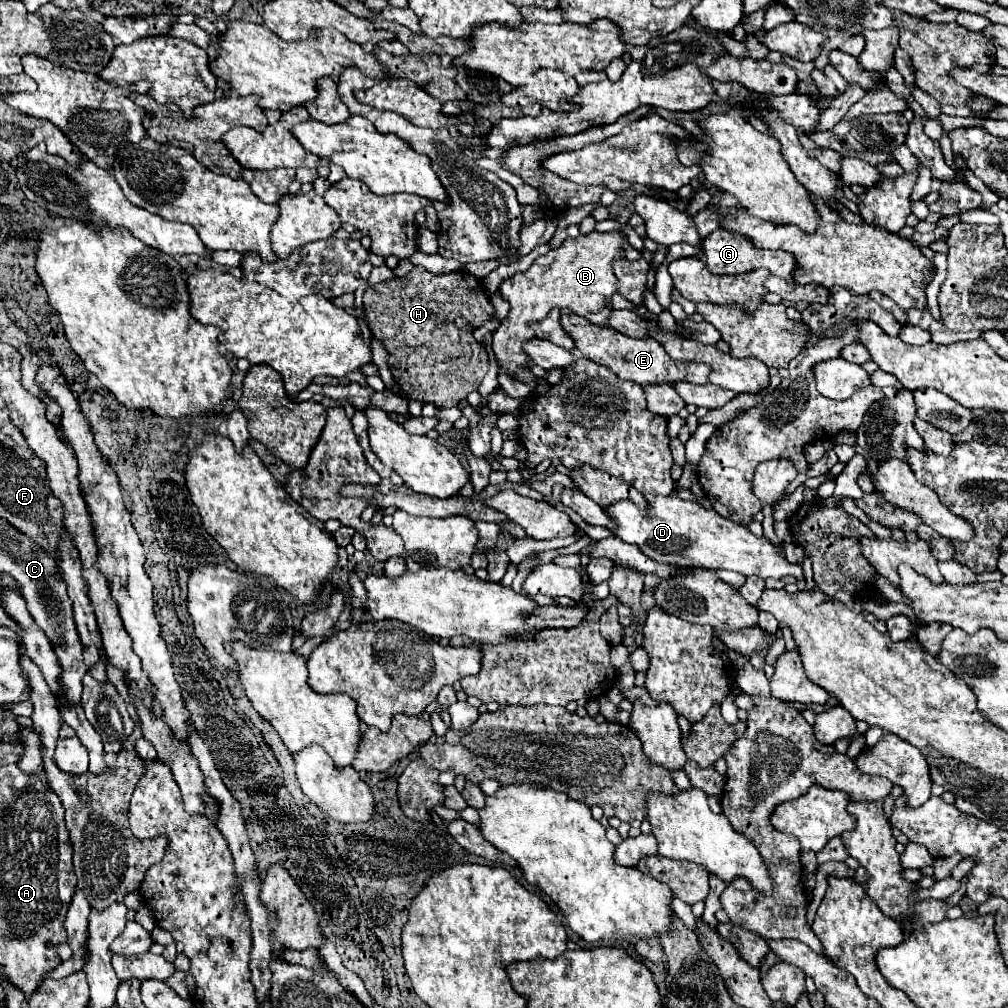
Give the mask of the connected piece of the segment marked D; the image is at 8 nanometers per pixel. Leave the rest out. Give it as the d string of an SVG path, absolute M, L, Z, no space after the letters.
M646 495L650 509L648 511L640 511L634 503L630 501L620 501L612 507L606 509L606 513L616 521L618 529L614 535L618 535L624 541L634 541L648 557L656 557L658 561L664 563L678 563L678 557L694 557L694 561L702 561L704 569L726 569L726 571L736 571L742 573L744 577L760 577L760 579L782 579L782 577L796 577L796 579L804 579L804 571L800 563L790 563L786 559L786 555L780 553L780 547L774 545L770 539L766 537L756 537L754 533L748 531L748 527L726 521L726 517L718 517L718 513L714 513L714 509L704 509L698 503L692 501L682 501L680 497L660 497L660 495Z

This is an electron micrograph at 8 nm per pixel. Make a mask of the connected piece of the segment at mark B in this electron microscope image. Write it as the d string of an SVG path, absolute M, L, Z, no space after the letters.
M622 229L606 233L592 231L580 237L566 237L558 249L540 255L528 271L516 273L500 285L502 297L510 303L510 311L500 321L500 327L492 337L498 369L506 369L510 379L518 379L518 369L530 369L530 357L524 351L524 343L536 339L530 323L544 321L544 317L554 307L566 307L572 313L590 319L594 325L608 325L608 317L614 311L612 295L618 293L612 263L618 257L626 257L626 249L622 245L624 241L628 241L628 235Z

